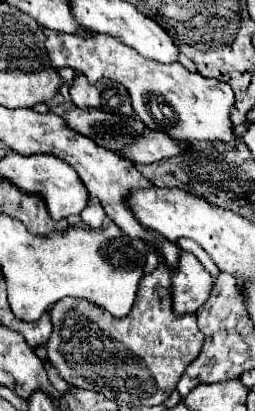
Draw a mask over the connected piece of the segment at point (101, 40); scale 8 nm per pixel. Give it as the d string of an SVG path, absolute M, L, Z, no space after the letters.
M44 29L46 51L54 69L70 67L84 73L90 83L112 79L122 83L130 97L136 115L152 131L164 131L172 139L182 143L192 141L222 141L226 147L238 145L238 135L234 125L230 125L230 109L234 105L234 91L218 79L202 77L200 73L190 73L180 63L156 63L144 59L134 49L110 35L92 33L84 39L78 35L64 35Z

